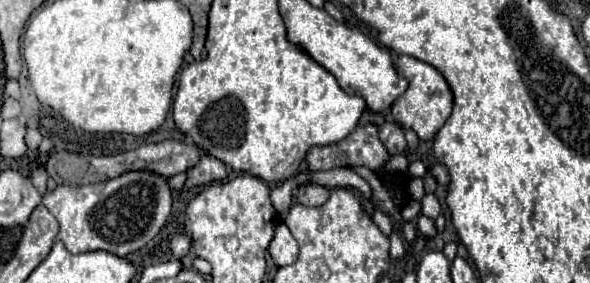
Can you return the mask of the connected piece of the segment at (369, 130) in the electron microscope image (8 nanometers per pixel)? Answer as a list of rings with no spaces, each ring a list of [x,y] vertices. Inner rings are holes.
[[[366,124],[356,126],[354,132],[338,144],[332,146],[316,146],[306,154],[306,162],[310,170],[330,170],[336,166],[366,166],[372,172],[380,172],[380,168],[390,160],[388,150],[378,138],[378,126]]]

